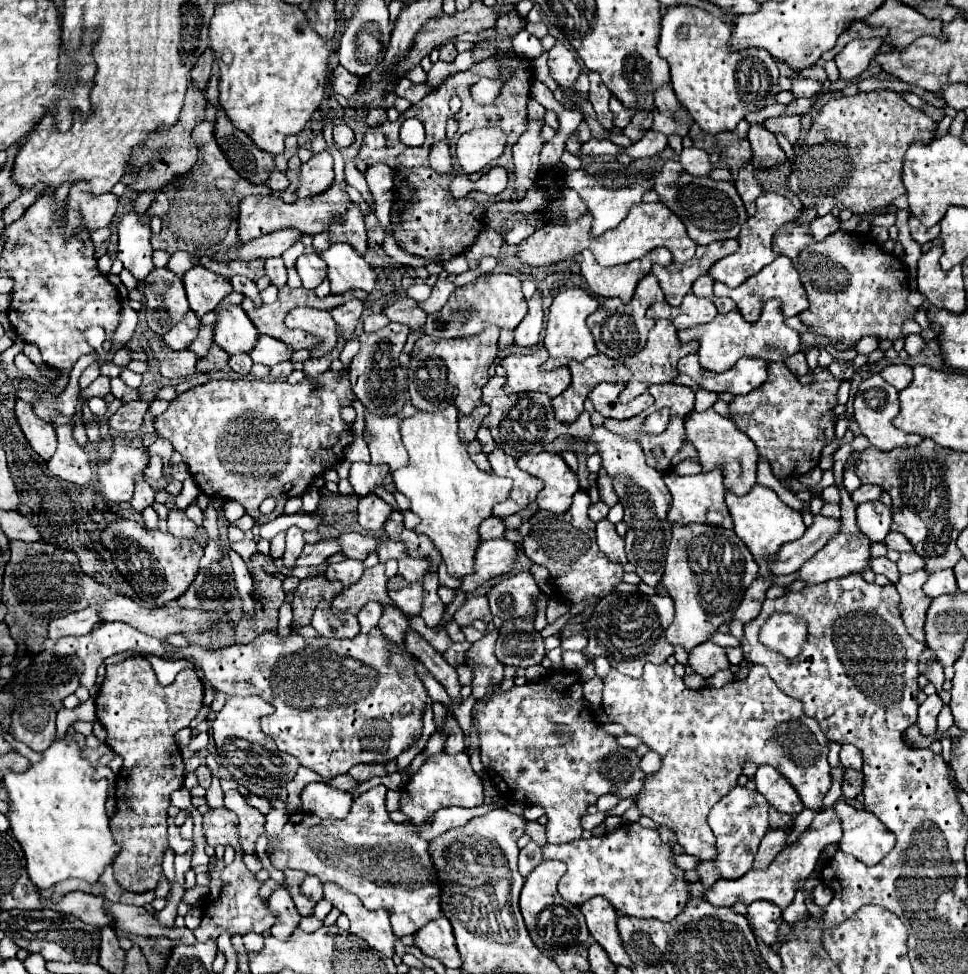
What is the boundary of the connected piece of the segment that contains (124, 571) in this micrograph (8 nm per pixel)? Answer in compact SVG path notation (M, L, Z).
M129 519L111 523L111 527L101 533L101 541L111 551L117 569L131 583L139 599L157 607L179 599L189 589L199 571L199 559L203 557L203 549L199 543L177 539L163 531L151 533Z

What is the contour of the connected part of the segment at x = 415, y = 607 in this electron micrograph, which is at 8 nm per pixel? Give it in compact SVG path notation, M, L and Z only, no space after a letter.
M423 585L417 587L405 587L401 591L389 591L389 597L395 601L395 605L407 613L407 615L419 615L423 605Z

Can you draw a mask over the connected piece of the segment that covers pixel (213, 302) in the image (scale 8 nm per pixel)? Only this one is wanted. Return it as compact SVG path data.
M201 265L187 271L183 277L183 283L185 283L191 311L195 311L197 319L201 319L205 313L213 311L229 293L233 293L229 279L225 279Z

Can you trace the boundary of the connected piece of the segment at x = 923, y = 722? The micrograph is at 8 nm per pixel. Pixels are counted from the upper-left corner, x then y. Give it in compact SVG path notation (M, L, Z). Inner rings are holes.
M929 695L925 703L919 707L919 731L921 735L935 735L937 733L937 715L943 707L943 701L939 695Z

